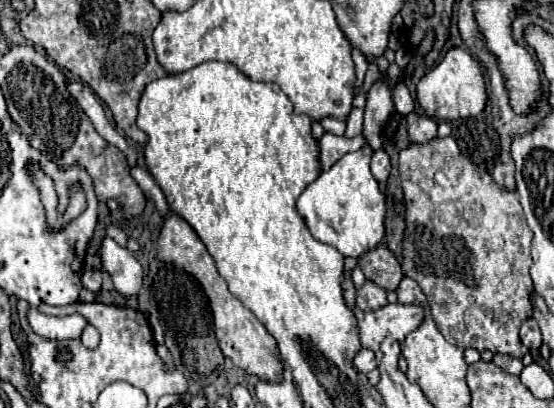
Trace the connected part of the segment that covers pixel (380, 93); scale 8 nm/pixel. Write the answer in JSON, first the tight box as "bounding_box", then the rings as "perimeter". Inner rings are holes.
{"bounding_box":[363,78,393,150],"perimeter":[[[379,78],[373,82],[369,94],[367,94],[367,106],[365,106],[365,122],[363,122],[363,136],[367,138],[367,144],[373,150],[381,150],[381,126],[389,118],[393,110],[391,92],[385,86],[385,82]]]}

